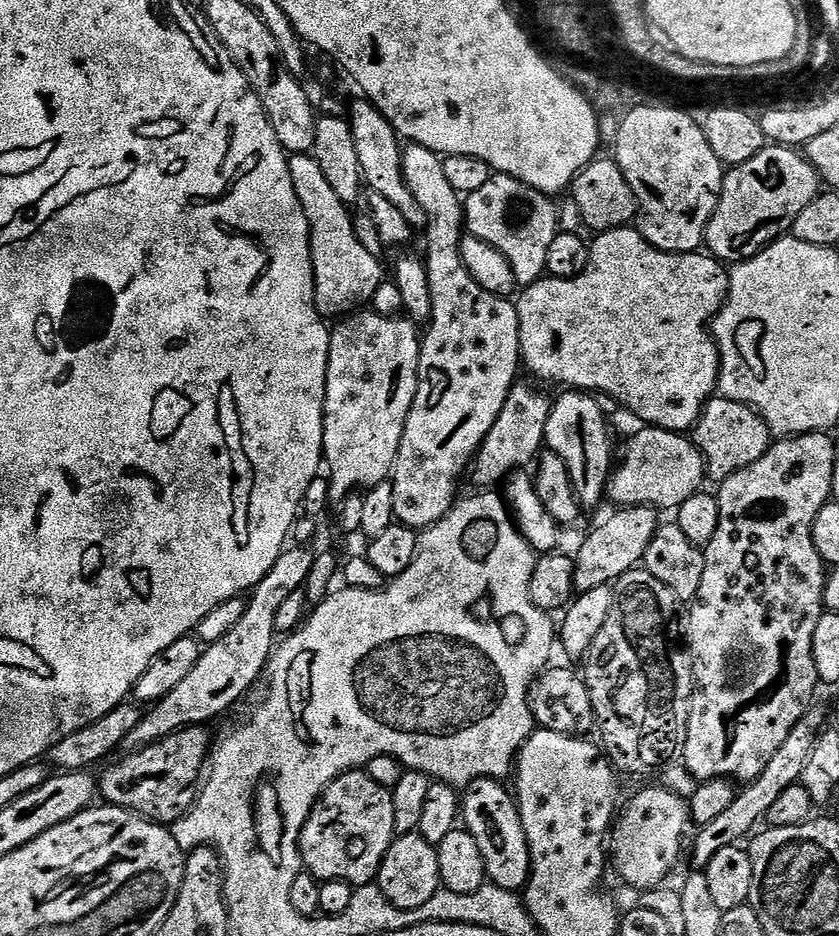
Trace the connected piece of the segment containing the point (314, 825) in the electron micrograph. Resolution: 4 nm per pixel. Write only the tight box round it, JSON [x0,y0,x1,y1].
[298,770,397,886]

